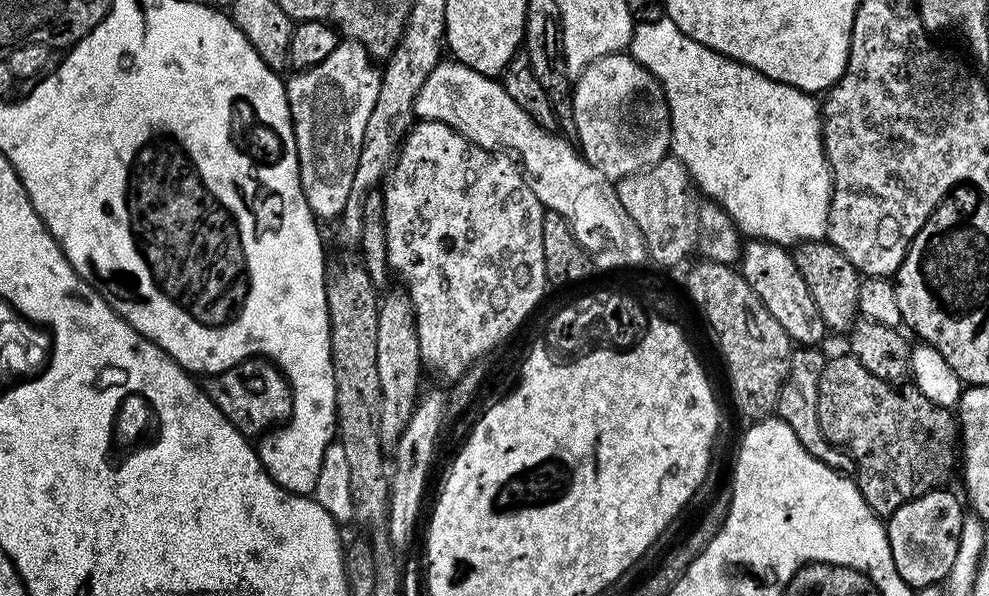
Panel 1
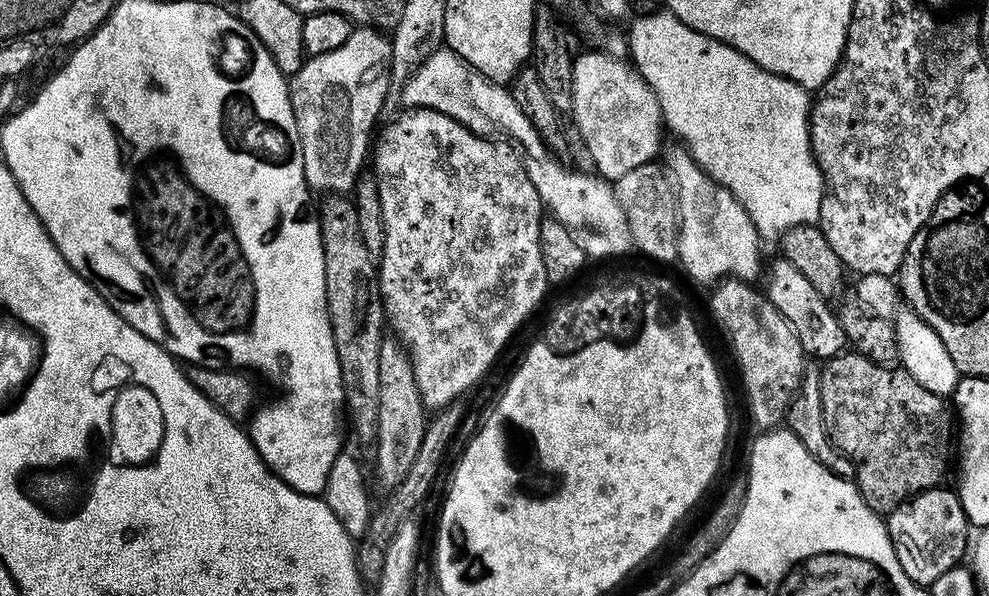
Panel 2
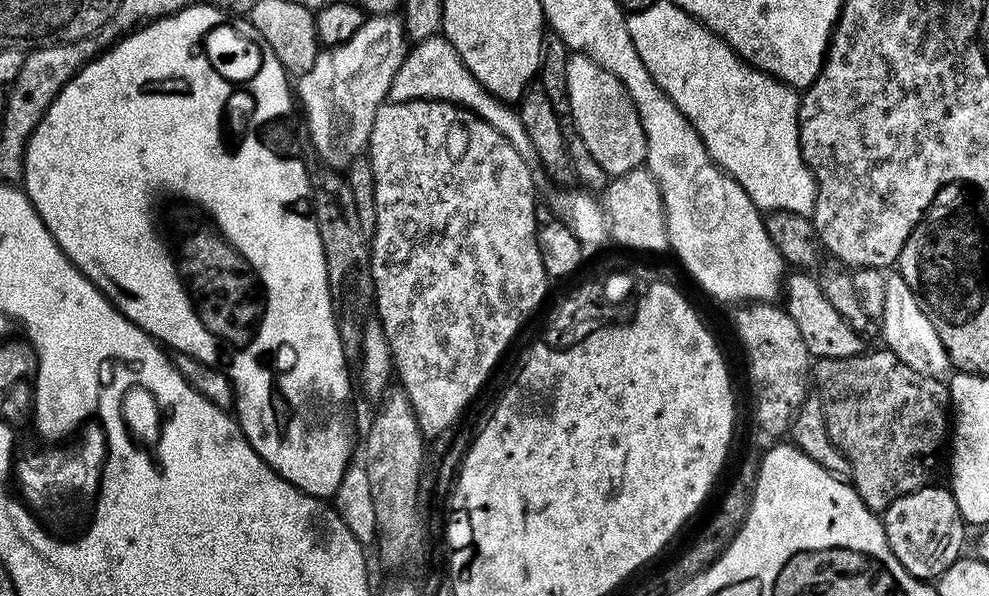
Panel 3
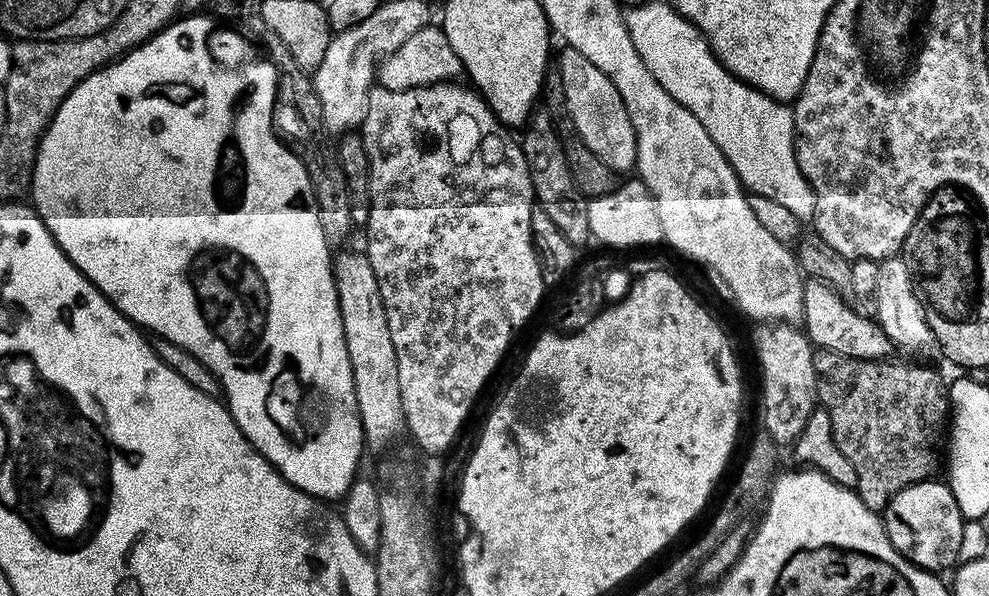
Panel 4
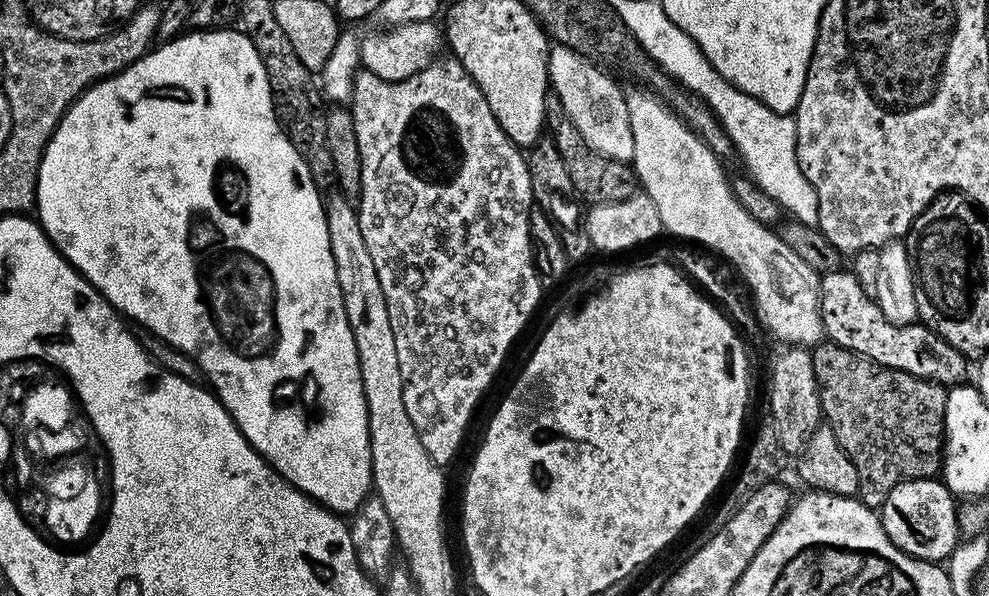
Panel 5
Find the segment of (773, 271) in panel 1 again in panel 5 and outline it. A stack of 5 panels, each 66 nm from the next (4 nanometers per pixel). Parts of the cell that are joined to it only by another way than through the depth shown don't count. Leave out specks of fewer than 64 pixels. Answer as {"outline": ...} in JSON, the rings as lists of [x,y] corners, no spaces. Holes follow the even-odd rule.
{"outline":[[[833,270],[820,278],[820,317],[825,337],[831,343],[862,354],[882,366],[902,370],[906,374],[935,380],[937,384],[956,386],[967,381],[969,357],[950,346],[927,324],[895,324],[886,319],[869,289],[860,285],[851,270]]]}

